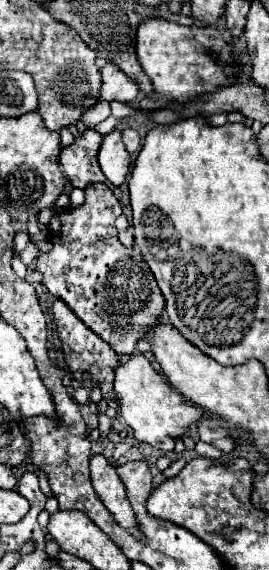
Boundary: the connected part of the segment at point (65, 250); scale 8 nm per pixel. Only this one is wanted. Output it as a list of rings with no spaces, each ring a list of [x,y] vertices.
[[[108,184],[88,186],[86,202],[80,208],[58,210],[48,224],[48,236],[54,248],[36,260],[36,270],[42,272],[42,284],[52,296],[66,302],[116,354],[130,356],[136,350],[136,342],[160,320],[164,296],[140,252],[120,244],[114,226],[120,214],[122,206]]]

